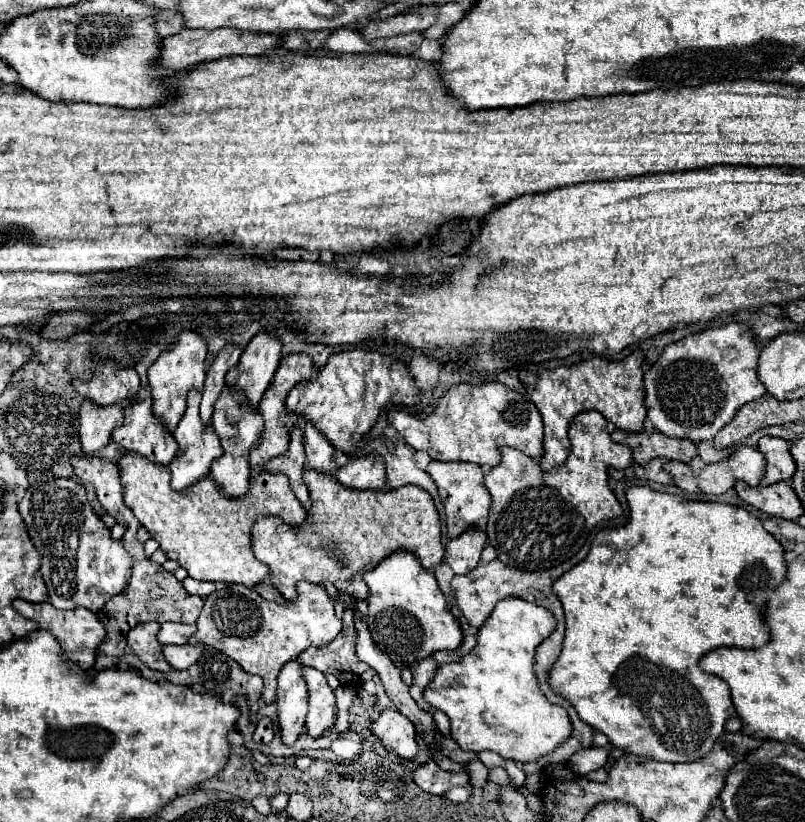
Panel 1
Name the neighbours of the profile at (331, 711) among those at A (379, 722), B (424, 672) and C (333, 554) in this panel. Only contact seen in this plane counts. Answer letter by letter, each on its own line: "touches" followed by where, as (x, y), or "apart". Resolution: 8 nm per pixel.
A: apart
B: apart
C: apart

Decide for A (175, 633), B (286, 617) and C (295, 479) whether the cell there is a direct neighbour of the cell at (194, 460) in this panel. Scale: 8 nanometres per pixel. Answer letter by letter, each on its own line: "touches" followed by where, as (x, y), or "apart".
A: apart
B: apart
C: apart

